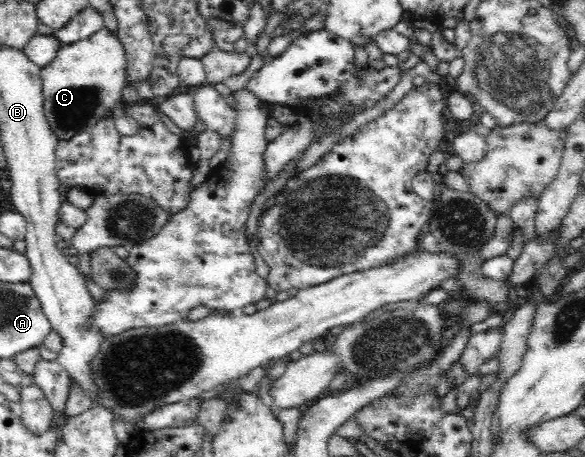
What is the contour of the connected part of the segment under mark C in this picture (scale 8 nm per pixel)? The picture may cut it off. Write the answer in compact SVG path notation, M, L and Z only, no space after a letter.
M103 28L85 40L61 45L55 58L47 66L41 66L40 75L45 121L58 141L71 140L71 137L86 135L103 117L113 114L116 105L121 103L121 88L126 80L125 51L118 36Z

